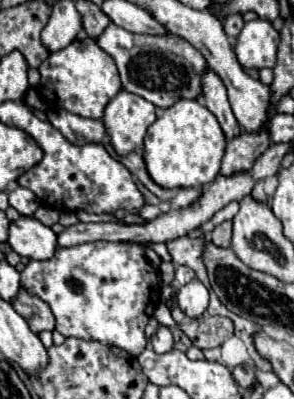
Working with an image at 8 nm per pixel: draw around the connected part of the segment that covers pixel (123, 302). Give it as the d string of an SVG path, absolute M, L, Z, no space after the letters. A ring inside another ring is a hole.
M93 241L75 247L59 247L53 259L47 261L29 261L21 273L21 287L27 293L43 299L57 321L57 331L63 337L77 337L85 341L99 341L103 345L115 345L137 357L147 341L145 341L145 325L157 309L159 295L159 279L155 267L143 257L143 245L135 243L109 243L109 241Z

